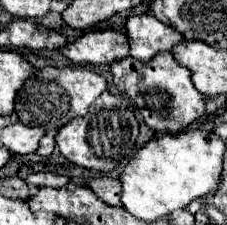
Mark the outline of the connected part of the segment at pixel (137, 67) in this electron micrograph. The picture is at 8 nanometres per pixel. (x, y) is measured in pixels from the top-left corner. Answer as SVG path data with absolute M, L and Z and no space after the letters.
M162 52L150 62L140 62L130 56L114 62L110 70L114 74L116 86L120 86L128 94L144 124L158 134L176 134L188 128L206 112L204 96L194 88L188 70L180 66L170 52Z

